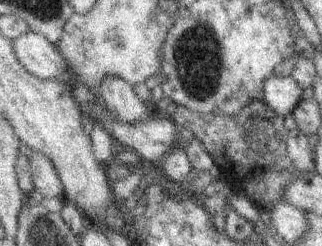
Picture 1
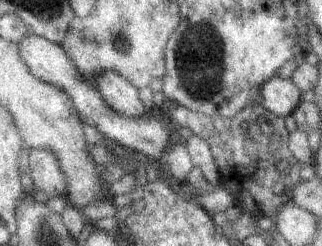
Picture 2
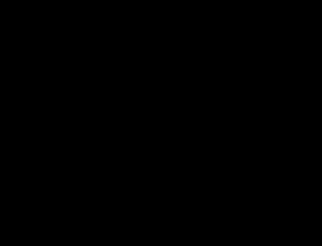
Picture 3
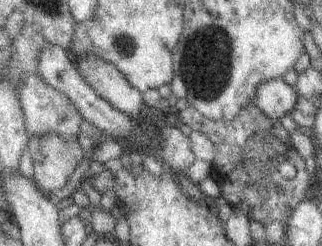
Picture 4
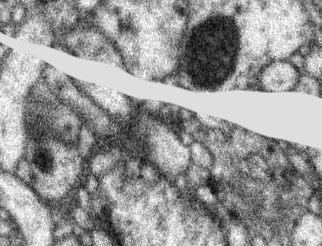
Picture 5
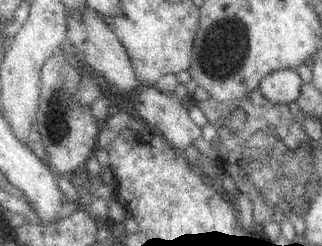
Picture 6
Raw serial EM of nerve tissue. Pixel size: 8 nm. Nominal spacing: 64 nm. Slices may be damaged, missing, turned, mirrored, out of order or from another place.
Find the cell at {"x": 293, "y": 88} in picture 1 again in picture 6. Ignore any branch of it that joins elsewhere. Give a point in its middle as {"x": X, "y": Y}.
{"x": 283, "y": 87}

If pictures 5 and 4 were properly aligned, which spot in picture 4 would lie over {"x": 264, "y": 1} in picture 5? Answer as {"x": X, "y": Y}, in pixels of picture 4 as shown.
{"x": 261, "y": 17}

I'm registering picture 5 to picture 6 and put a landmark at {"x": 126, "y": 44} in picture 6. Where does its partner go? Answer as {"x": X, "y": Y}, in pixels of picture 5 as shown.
{"x": 119, "y": 43}

